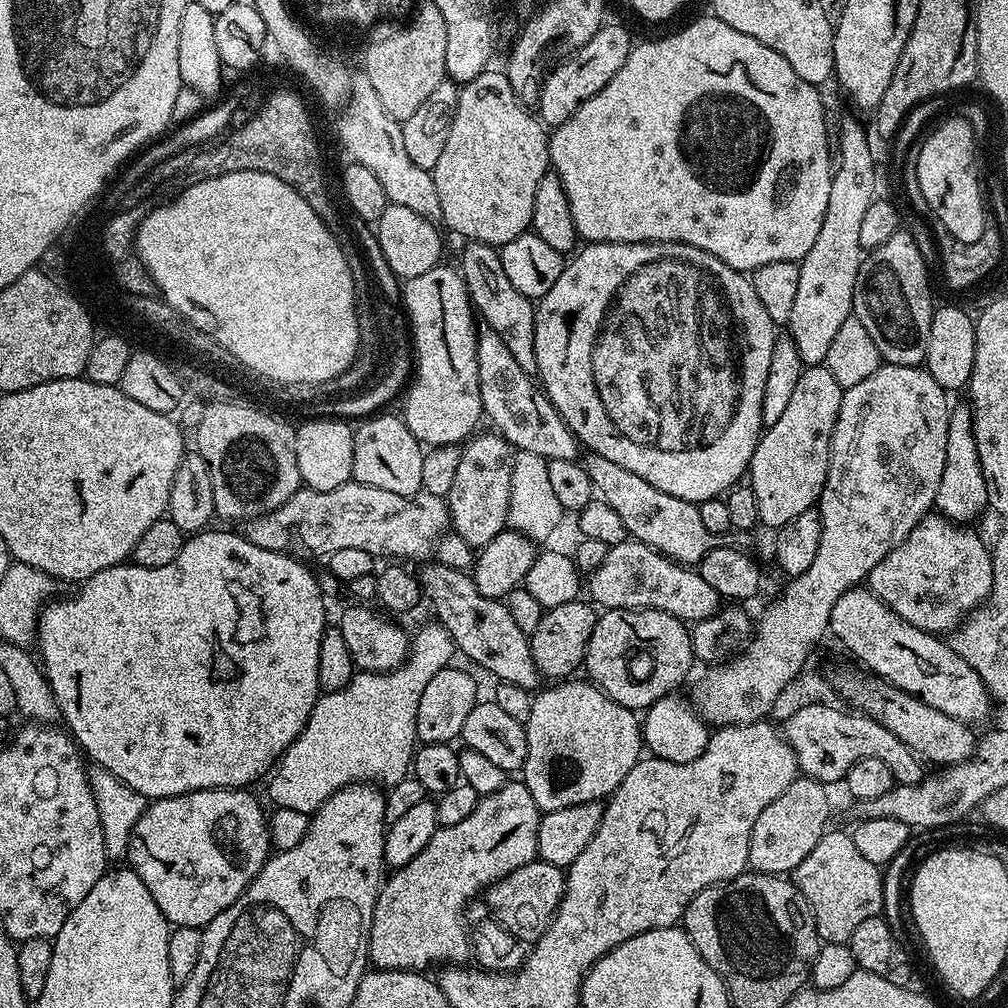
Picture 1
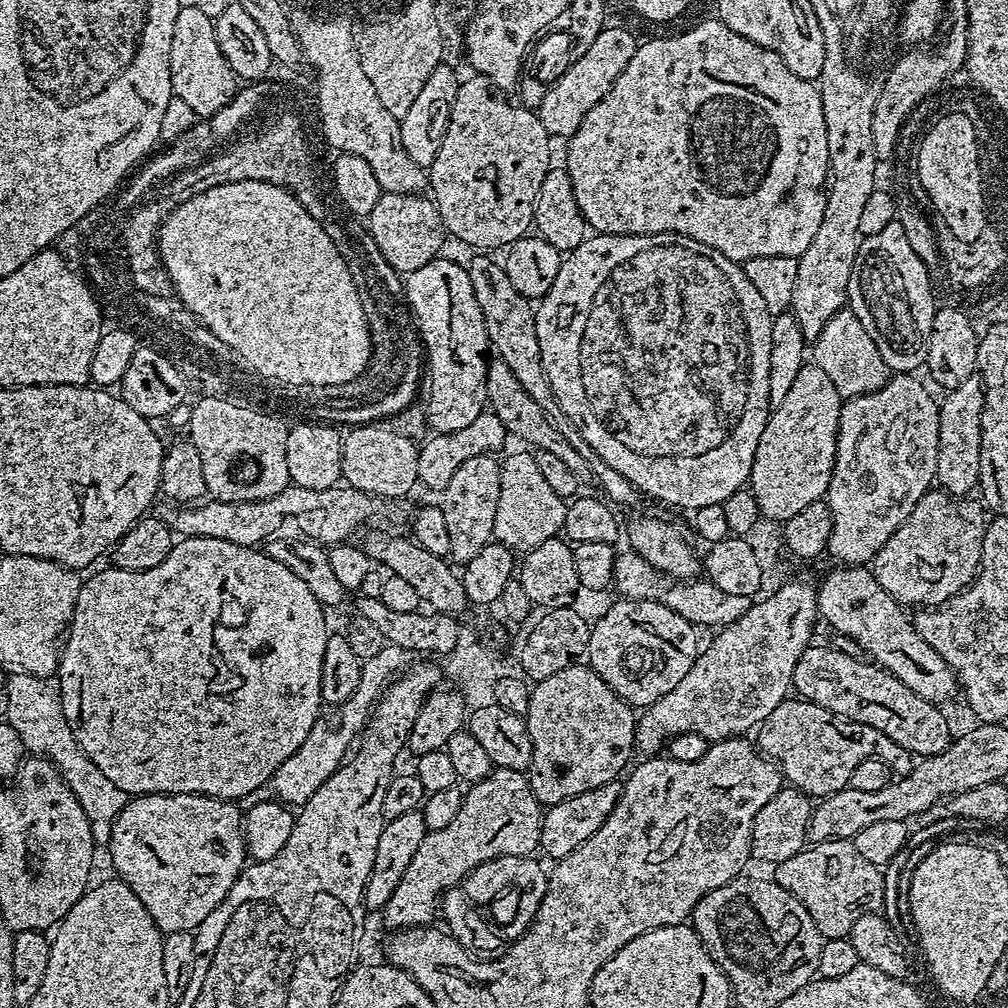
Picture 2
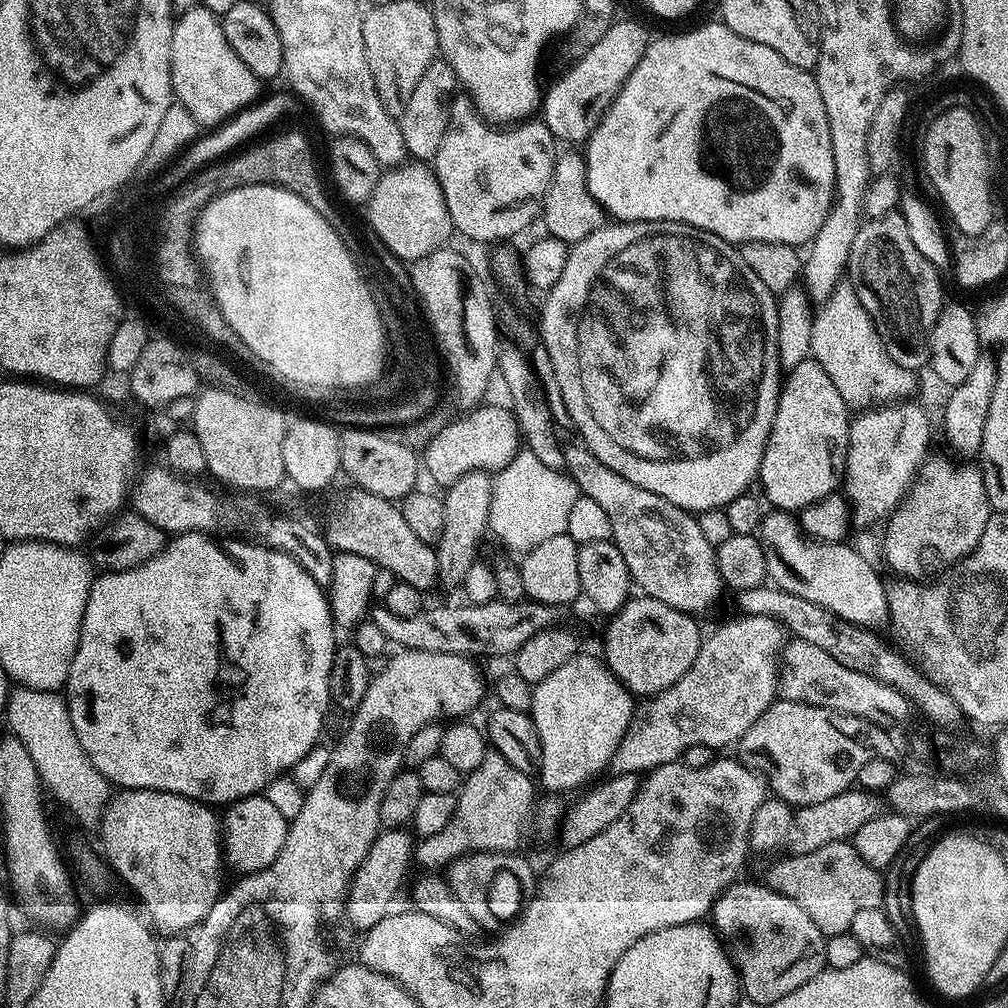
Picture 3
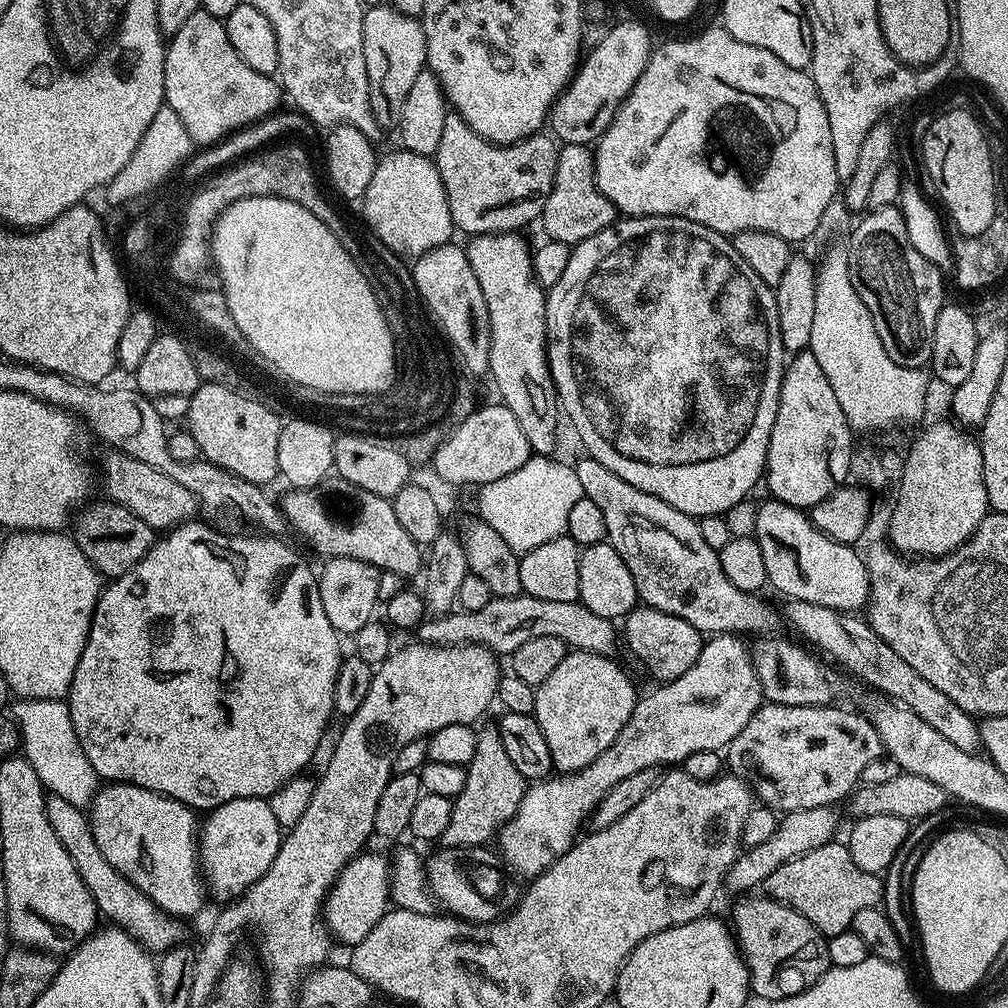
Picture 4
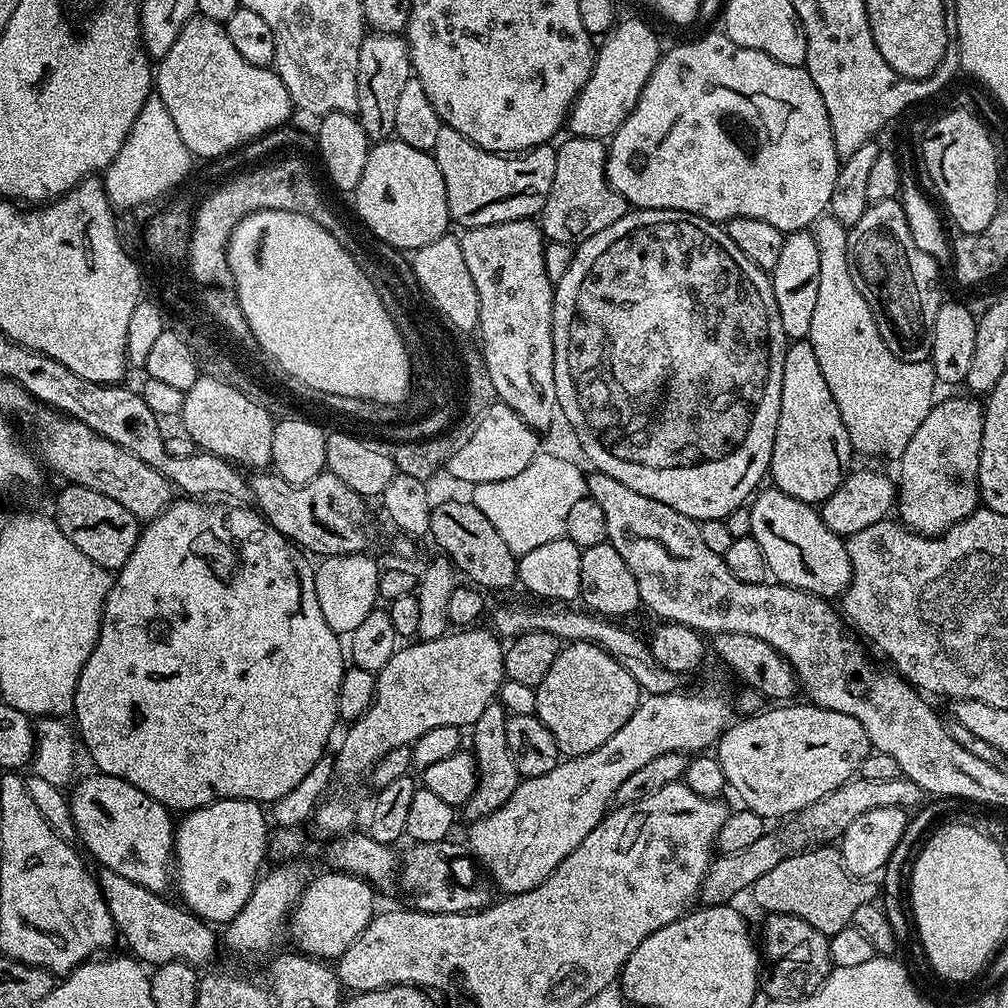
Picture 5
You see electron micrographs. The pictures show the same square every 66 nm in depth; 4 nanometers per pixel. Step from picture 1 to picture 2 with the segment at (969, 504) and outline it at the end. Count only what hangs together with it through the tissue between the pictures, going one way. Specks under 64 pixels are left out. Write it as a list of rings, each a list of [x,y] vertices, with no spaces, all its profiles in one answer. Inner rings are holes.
[[[979,375],[971,376],[966,378],[966,382],[962,382],[962,386],[947,389],[943,396],[939,401],[938,466],[935,483],[949,496],[964,498],[975,493],[980,482],[984,382]]]

